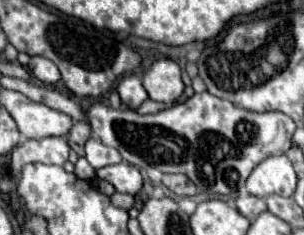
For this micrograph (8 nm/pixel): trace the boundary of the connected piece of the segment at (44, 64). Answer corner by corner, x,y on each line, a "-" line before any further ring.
33,56
29,60
29,72
43,84
55,84
61,78
59,68
51,60
41,58
41,56

